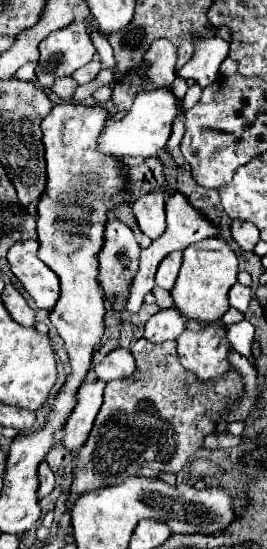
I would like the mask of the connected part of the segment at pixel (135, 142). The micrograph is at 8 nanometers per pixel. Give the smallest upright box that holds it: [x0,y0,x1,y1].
[97,90,183,160]

